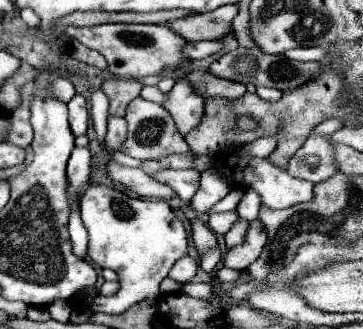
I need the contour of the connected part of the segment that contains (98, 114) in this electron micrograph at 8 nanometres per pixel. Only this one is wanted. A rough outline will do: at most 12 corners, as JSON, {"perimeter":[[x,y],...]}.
{"perimeter":[[91,95],[91,121],[99,143],[107,131],[107,97]]}

